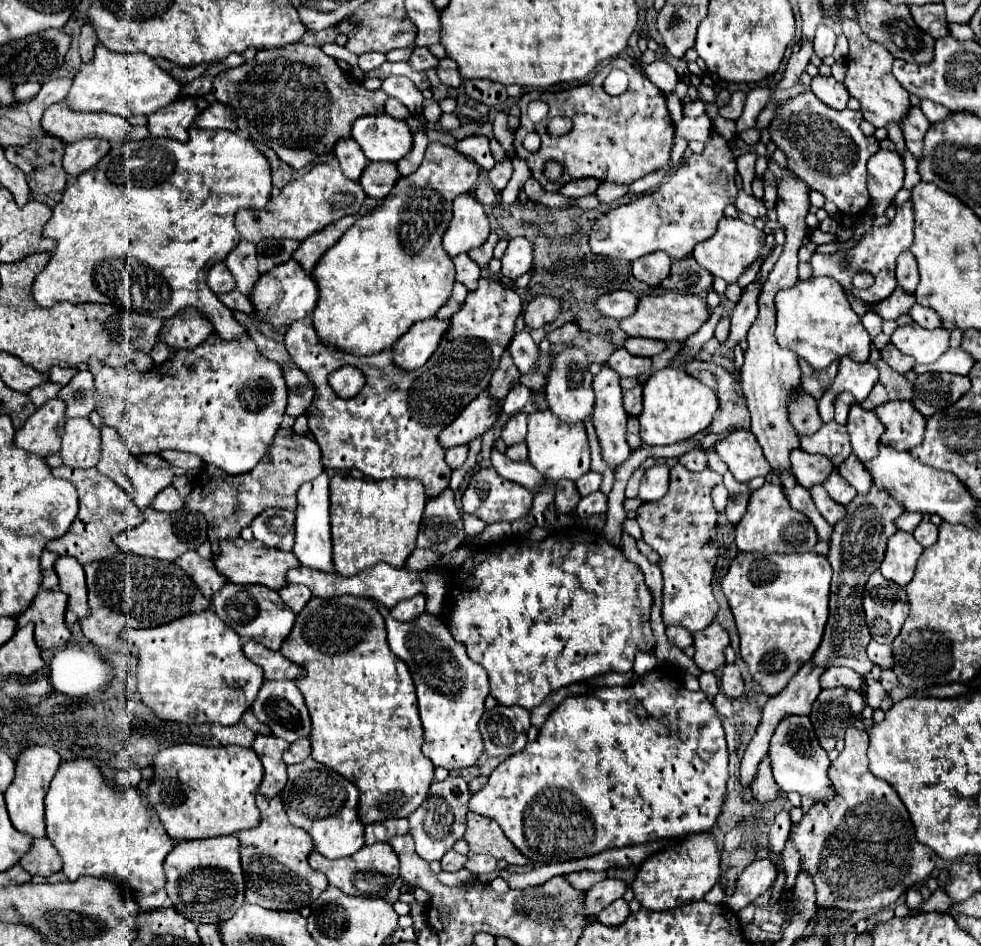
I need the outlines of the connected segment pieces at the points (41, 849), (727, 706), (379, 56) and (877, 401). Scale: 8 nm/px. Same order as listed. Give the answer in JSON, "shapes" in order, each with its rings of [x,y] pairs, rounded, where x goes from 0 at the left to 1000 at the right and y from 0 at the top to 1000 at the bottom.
{"shapes":[[[[48,885],[36,887],[34,895],[30,897],[25,906],[21,906],[19,914],[32,925],[46,925],[46,927],[62,921],[64,916],[58,897],[54,895],[54,891]]],[[[731,733],[729,737],[727,737],[727,745],[729,745],[729,749],[733,752],[733,756],[737,756],[737,758],[747,758],[747,745],[745,745],[745,739],[741,737],[741,735],[737,735],[737,733]]],[[[374,54],[374,56],[370,56],[370,58],[366,58],[366,73],[368,75],[380,75],[380,73],[384,73],[386,69],[390,69],[394,64],[394,60],[392,60],[392,56],[384,56],[384,54]]],[[[894,403],[894,407],[892,407],[890,413],[886,415],[886,420],[878,426],[878,430],[888,434],[888,432],[892,432],[894,428],[898,428],[898,426],[902,426],[902,424],[906,424],[906,422],[904,422],[904,413],[902,413],[902,409]]]]}

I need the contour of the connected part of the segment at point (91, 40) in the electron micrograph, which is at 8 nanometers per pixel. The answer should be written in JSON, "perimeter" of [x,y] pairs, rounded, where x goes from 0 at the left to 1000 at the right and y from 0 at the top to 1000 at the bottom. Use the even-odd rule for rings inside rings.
{"perimeter":[[[87,24],[85,31],[83,31],[83,39],[81,39],[81,56],[83,56],[85,64],[93,64],[95,62],[97,45],[99,45],[99,35],[97,35],[93,24]]]}

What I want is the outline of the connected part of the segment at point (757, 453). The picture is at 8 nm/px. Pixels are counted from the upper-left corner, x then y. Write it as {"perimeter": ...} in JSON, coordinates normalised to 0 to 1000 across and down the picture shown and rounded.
{"perimeter":[[[751,453],[731,466],[729,477],[755,511],[761,511],[768,504],[780,504],[786,498],[772,464],[761,453]]]}

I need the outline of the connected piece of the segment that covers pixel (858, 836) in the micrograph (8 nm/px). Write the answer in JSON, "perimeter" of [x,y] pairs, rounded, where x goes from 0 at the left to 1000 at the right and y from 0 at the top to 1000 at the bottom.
{"perimeter":[[[867,768],[861,775],[861,792],[847,807],[845,821],[853,834],[853,842],[843,849],[831,849],[817,870],[806,876],[806,889],[817,904],[817,916],[829,927],[833,938],[833,957],[837,959],[870,959],[870,963],[896,963],[908,959],[929,936],[947,929],[955,914],[955,902],[937,891],[927,859],[914,836],[900,823],[892,821],[884,811],[886,777]]]}

